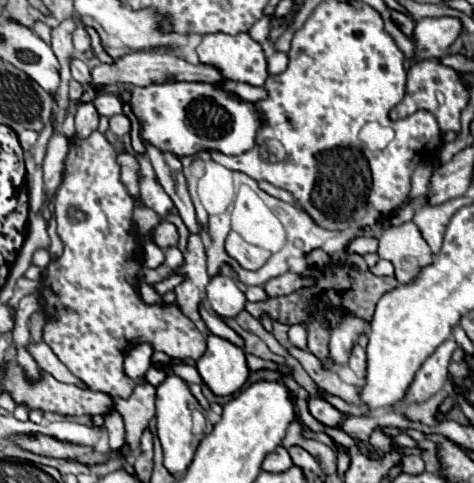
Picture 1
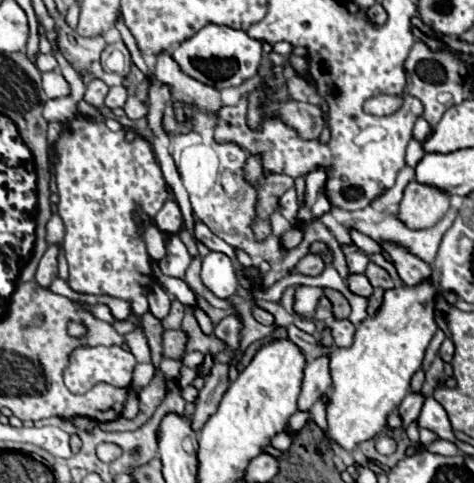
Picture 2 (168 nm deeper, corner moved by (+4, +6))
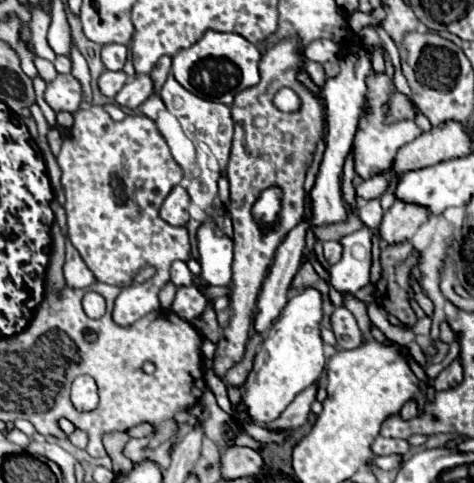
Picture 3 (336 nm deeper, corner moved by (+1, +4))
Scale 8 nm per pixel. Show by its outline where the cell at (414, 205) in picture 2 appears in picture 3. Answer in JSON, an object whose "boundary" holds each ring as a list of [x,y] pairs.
{"boundary":[[[396,200],[392,208],[384,212],[384,218],[378,226],[378,236],[388,244],[398,244],[410,240],[426,220],[428,216],[422,212],[422,208],[414,208],[414,204],[402,204]]]}

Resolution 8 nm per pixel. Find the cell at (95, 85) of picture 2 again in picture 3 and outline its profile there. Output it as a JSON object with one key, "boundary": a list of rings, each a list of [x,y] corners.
{"boundary":[[[106,70],[106,72],[100,76],[98,86],[100,86],[100,90],[102,90],[104,96],[114,98],[114,96],[122,90],[122,86],[126,84],[126,80],[128,80],[126,72],[122,72],[122,70],[118,70],[118,72],[110,72],[110,70]]]}

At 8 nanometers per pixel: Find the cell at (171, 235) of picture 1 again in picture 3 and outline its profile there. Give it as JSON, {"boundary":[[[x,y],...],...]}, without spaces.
{"boundary":[[[176,186],[164,200],[162,208],[160,208],[160,216],[174,226],[186,226],[186,222],[190,220],[188,214],[188,206],[190,206],[190,196],[182,186]]]}

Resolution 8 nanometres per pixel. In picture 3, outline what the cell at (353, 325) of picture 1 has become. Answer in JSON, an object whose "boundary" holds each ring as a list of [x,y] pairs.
{"boundary":[[[312,384],[312,386],[306,388],[306,390],[302,390],[302,392],[286,406],[286,410],[284,410],[276,420],[272,420],[272,422],[268,422],[268,424],[262,424],[262,426],[268,428],[268,430],[278,430],[278,432],[300,428],[300,426],[306,424],[306,420],[308,420],[310,404],[312,404],[314,398],[316,398],[316,390],[318,390],[316,384]]]}

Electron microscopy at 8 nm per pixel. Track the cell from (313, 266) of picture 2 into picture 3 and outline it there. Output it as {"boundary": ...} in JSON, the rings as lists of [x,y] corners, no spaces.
{"boundary":[[[324,242],[324,256],[328,260],[328,264],[336,264],[342,256],[342,244],[340,242]]]}

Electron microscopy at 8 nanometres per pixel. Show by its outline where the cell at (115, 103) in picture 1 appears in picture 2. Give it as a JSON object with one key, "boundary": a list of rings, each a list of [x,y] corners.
{"boundary":[[[113,86],[111,90],[109,90],[109,94],[107,94],[107,98],[105,98],[105,106],[107,108],[121,108],[123,104],[125,104],[125,100],[127,100],[127,90],[125,90],[125,86]]]}

